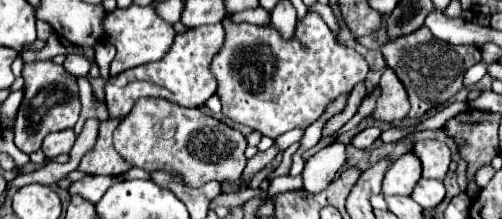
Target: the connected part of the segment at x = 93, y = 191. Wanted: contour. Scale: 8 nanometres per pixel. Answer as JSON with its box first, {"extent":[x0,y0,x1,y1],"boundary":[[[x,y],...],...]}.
{"extent":[69,175,119,203],"boundary":[[[85,175],[81,181],[75,181],[69,189],[71,195],[81,195],[85,199],[89,199],[91,203],[97,203],[105,191],[115,185],[119,179],[117,177],[109,177],[109,175]]]}

